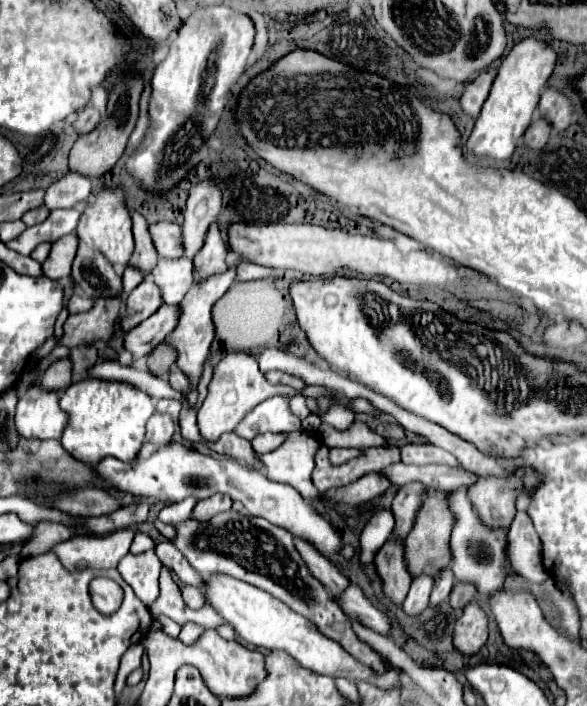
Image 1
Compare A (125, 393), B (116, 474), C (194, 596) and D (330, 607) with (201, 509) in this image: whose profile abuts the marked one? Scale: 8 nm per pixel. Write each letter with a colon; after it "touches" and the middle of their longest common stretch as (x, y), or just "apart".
A: apart
B: touches (216, 493)
C: apart
D: touches (210, 519)

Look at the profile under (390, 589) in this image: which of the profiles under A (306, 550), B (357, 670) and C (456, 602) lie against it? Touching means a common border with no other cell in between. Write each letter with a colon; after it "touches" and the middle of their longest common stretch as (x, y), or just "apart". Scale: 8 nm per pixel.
A: apart
B: apart
C: apart

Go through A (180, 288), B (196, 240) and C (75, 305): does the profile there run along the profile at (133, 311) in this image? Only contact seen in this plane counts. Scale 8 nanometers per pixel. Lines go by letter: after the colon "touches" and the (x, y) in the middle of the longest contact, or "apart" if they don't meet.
A: touches (159, 288)
B: apart
C: apart

